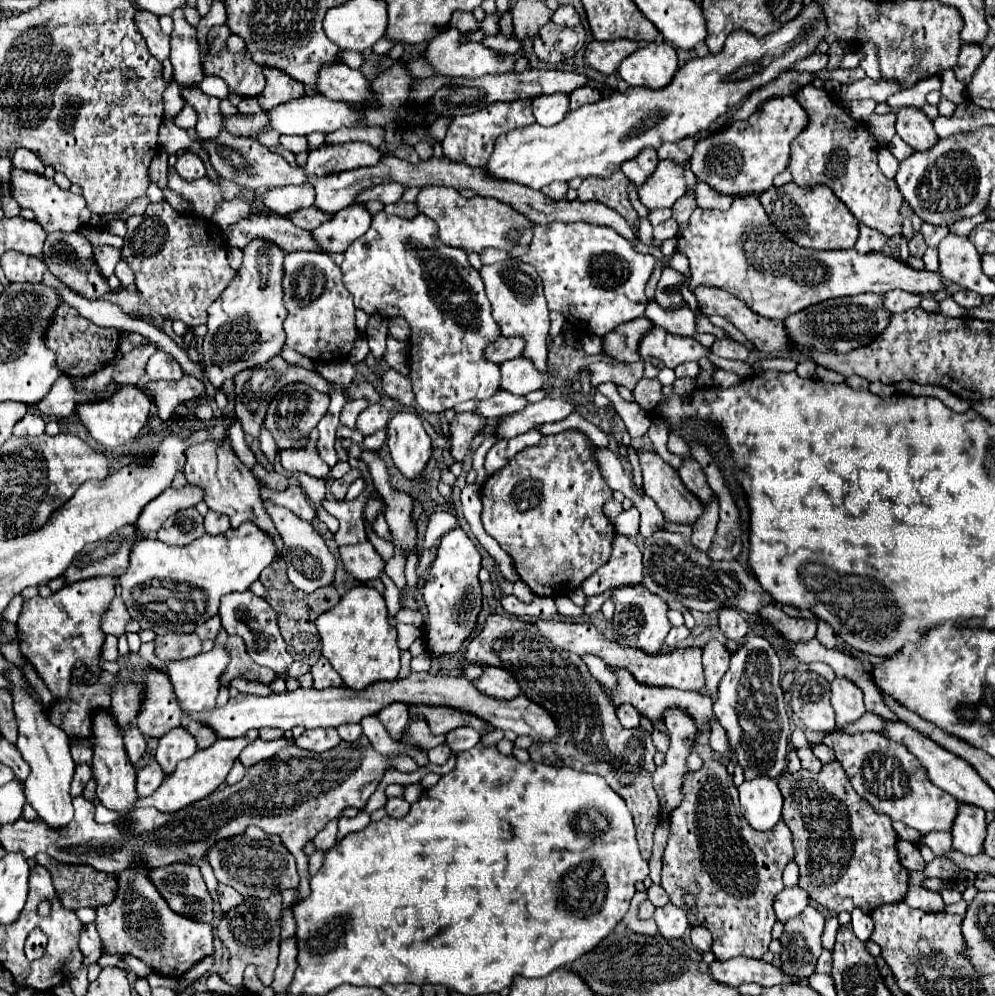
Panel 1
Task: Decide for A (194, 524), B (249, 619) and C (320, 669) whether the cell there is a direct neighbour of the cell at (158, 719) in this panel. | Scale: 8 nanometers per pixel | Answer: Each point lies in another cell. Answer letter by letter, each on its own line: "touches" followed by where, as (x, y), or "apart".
A: apart
B: apart
C: apart

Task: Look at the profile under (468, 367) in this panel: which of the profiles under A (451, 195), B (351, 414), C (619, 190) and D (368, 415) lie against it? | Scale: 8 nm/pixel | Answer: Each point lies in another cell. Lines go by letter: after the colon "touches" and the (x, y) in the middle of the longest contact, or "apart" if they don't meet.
A: touches (434, 224)
B: apart
C: apart
D: apart

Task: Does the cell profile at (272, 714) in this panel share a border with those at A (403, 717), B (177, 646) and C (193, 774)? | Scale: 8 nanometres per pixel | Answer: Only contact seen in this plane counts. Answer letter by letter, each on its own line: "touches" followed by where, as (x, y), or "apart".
A: touches (393, 702)
B: apart
C: touches (238, 735)

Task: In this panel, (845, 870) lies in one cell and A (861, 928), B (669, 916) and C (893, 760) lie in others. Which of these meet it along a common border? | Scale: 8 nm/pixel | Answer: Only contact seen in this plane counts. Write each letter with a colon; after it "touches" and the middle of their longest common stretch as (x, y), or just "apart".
A: touches (859, 909)
B: apart
C: touches (859, 794)

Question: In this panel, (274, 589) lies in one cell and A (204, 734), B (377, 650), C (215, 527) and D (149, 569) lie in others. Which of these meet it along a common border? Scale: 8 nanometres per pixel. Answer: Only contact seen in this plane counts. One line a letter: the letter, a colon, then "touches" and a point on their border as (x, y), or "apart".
A: apart
B: touches (317, 628)
C: apart
D: touches (267, 566)

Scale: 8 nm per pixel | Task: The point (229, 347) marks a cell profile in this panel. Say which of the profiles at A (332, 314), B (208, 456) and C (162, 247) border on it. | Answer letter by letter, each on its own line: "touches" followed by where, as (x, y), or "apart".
A: touches (283, 301)
B: apart
C: touches (218, 297)

